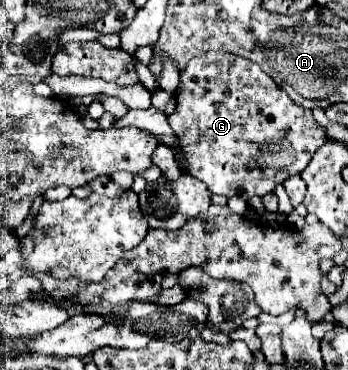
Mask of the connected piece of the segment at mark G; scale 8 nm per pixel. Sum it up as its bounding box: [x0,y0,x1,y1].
[169,50,327,198]

